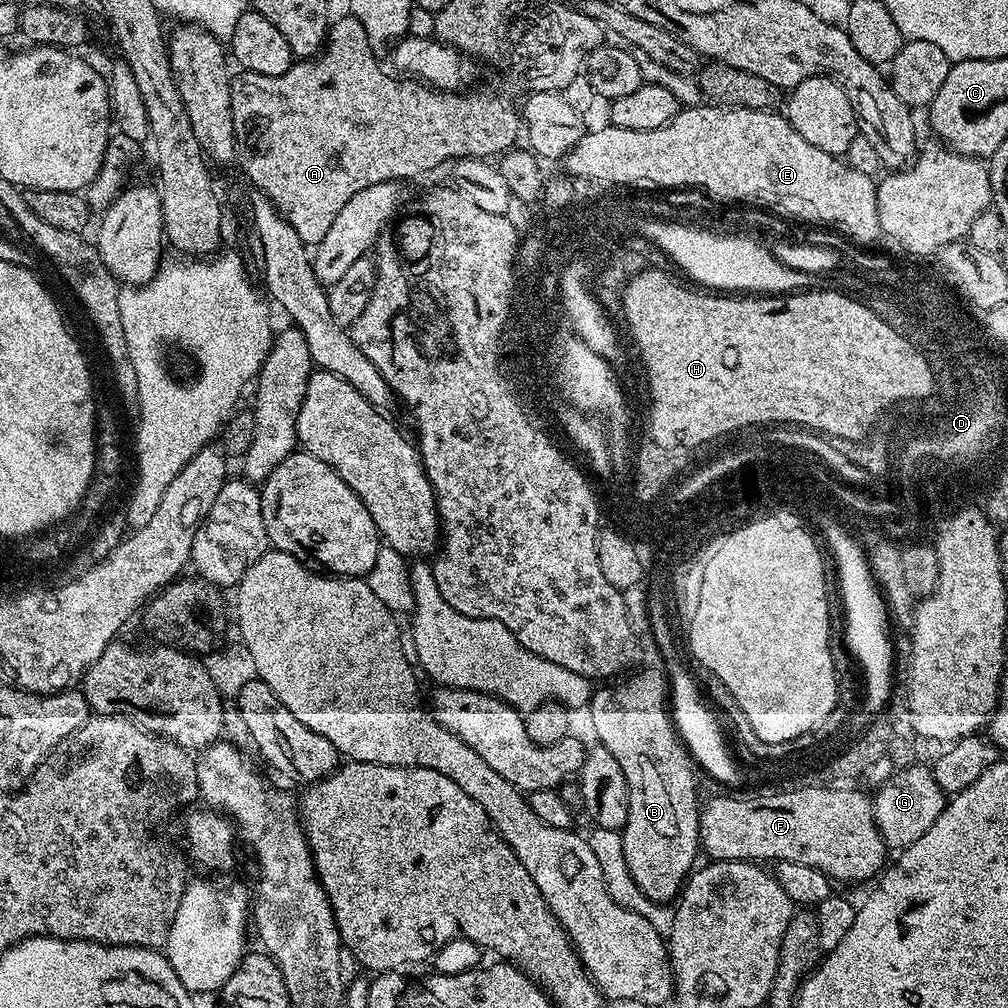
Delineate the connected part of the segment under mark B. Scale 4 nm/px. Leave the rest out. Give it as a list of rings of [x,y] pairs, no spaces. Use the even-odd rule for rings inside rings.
[[[663,671],[660,672],[640,672],[637,674],[637,676],[629,675],[627,678],[629,680],[621,679],[619,682],[621,684],[616,684],[613,686],[613,688],[604,688],[608,686],[600,686],[593,691],[591,697],[590,697],[590,709],[592,708],[592,728],[594,731],[596,731],[596,736],[599,741],[599,743],[604,747],[606,750],[610,750],[610,754],[614,754],[614,758],[618,758],[618,766],[622,766],[622,774],[626,774],[626,786],[630,790],[630,814],[628,815],[628,821],[626,822],[626,826],[622,830],[623,840],[624,840],[624,848],[625,848],[625,858],[626,858],[626,864],[629,866],[630,874],[633,875],[634,882],[637,883],[638,889],[646,896],[646,898],[655,901],[657,904],[663,904],[667,905],[669,902],[675,901],[677,897],[679,897],[683,886],[684,881],[688,879],[690,873],[693,871],[694,865],[697,863],[696,860],[696,852],[699,853],[701,851],[700,847],[700,813],[702,811],[702,804],[701,801],[698,799],[698,793],[697,793],[697,773],[695,771],[692,772],[692,768],[694,769],[694,761],[688,751],[687,748],[684,747],[684,741],[680,739],[679,732],[676,731],[675,723],[672,719],[672,714],[670,711],[670,684],[669,681],[666,679],[665,673]]]

